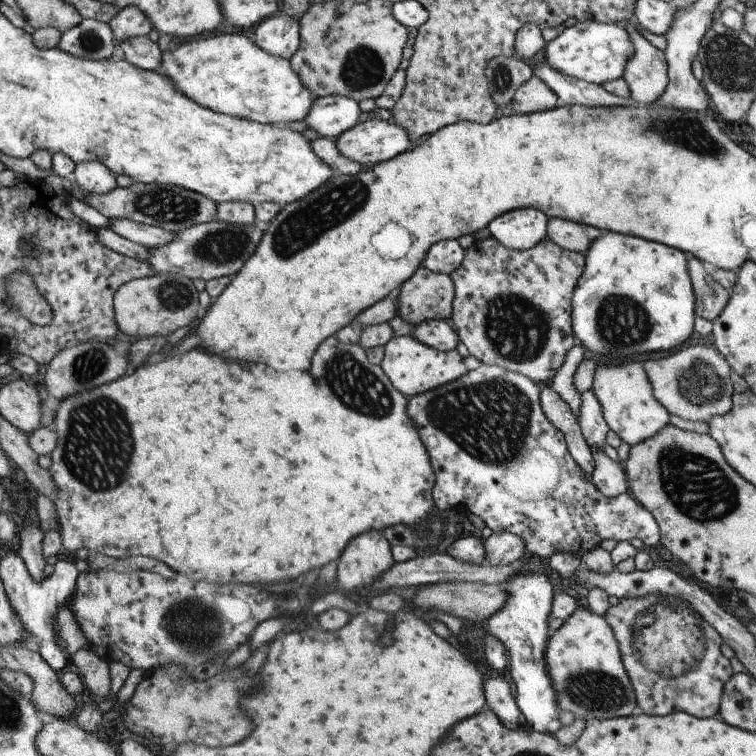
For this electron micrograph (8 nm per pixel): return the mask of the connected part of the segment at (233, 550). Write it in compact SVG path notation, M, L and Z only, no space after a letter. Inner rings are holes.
M337 335L322 341L312 368L306 372L276 372L264 364L228 362L216 354L194 348L158 364L144 364L130 376L124 375L108 384L67 396L55 411L52 426L57 434L57 445L50 454L52 464L47 470L57 486L53 502L61 524L62 544L68 550L88 548L94 554L100 552L119 561L130 556L149 556L168 564L192 582L278 586L284 581L302 579L308 570L336 560L347 542L362 531L382 531L387 526L399 524L418 525L436 509L431 495L435 474L417 427L407 416L407 399L394 388L381 365L368 361L365 349L359 344L342 342Z

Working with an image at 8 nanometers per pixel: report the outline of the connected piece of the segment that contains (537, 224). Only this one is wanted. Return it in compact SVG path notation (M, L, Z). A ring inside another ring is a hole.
M526 207L502 214L490 221L487 228L502 246L525 251L547 238L548 219L541 210Z

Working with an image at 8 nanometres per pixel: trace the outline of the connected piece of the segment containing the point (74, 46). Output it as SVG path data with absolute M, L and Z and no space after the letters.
M84 19L61 36L59 46L75 57L110 59L116 46L113 28L96 19Z

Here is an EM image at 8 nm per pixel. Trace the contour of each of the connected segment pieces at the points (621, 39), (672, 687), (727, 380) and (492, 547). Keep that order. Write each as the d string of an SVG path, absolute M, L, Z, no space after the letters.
M584 21L570 23L564 32L545 44L544 58L548 65L567 77L597 85L619 79L626 61L633 53L629 34L619 23Z
M661 593L621 598L603 617L617 640L642 712L666 716L680 710L701 719L718 716L724 685L734 674L730 659L722 654L718 632L681 599Z
M696 344L686 346L665 358L642 363L653 388L653 395L670 415L694 422L707 422L710 417L726 414L731 409L731 398L735 392L731 381L732 370L718 349Z
M492 533L492 535L483 539L485 548L485 564L506 566L519 558L526 550L524 541L512 533Z

